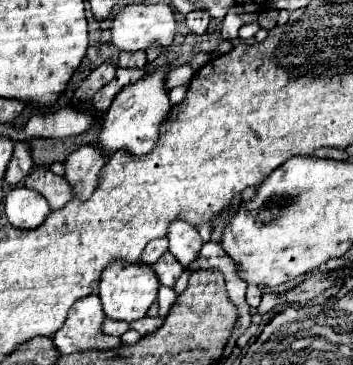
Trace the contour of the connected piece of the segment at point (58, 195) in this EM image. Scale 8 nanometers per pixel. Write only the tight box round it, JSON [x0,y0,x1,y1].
[25,170,71,210]

